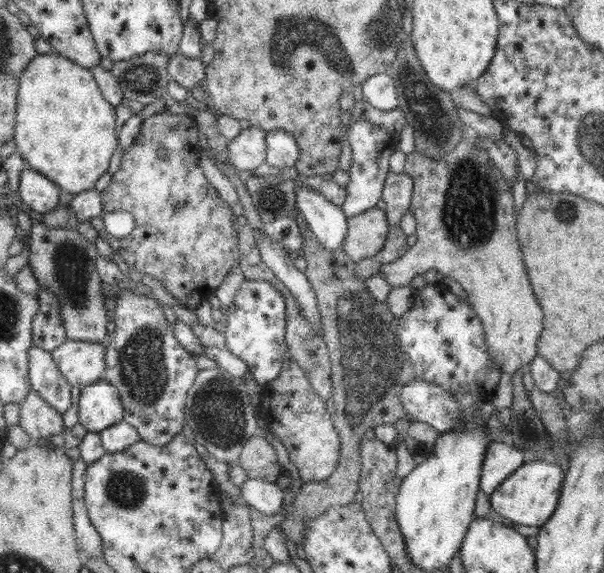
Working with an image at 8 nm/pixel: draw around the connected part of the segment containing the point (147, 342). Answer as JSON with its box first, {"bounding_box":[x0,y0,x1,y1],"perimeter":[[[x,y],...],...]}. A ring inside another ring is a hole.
{"bounding_box":[102,286,199,446],"perimeter":[[[133,286],[122,291],[116,300],[115,331],[105,347],[106,370],[102,378],[118,391],[124,409],[123,420],[131,424],[142,441],[156,446],[170,444],[174,435],[182,433],[186,422],[185,408],[188,390],[199,373],[194,354],[189,353],[174,337],[174,326],[166,321],[162,305],[149,293]]]}

